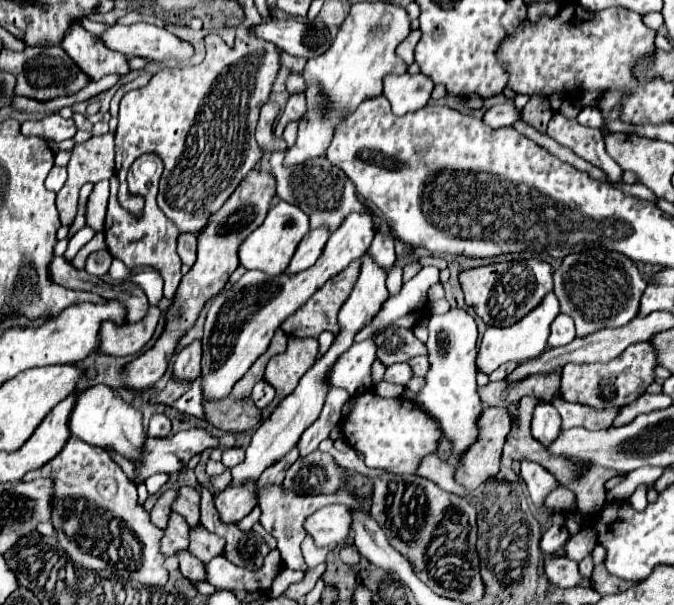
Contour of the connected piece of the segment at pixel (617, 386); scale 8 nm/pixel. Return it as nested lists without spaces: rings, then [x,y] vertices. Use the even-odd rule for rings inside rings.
[[[635,343],[627,347],[623,355],[607,363],[581,363],[581,365],[567,363],[563,367],[563,377],[561,377],[561,397],[565,401],[589,405],[595,409],[623,407],[645,393],[645,389],[655,379],[655,367],[657,367],[657,353],[651,343]]]

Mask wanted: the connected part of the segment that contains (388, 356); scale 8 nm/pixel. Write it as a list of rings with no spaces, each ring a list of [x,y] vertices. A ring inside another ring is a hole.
[[[387,327],[375,337],[377,359],[389,367],[395,363],[405,363],[411,357],[425,355],[427,347],[413,335],[413,331],[403,331],[399,327]]]

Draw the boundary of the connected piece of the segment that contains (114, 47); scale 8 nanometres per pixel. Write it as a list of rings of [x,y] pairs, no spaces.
[[[135,23],[135,25],[113,25],[107,27],[99,35],[103,45],[111,51],[119,51],[123,55],[137,55],[149,61],[163,61],[169,57],[187,59],[193,55],[193,47],[181,39],[177,39],[167,29]]]

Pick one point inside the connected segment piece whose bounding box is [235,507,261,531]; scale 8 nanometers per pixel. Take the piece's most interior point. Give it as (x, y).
(246, 523)

